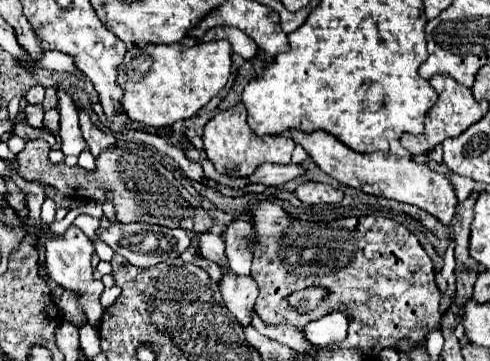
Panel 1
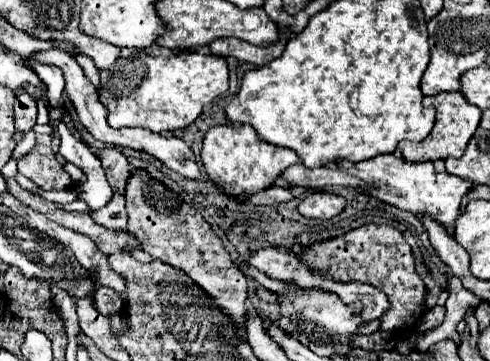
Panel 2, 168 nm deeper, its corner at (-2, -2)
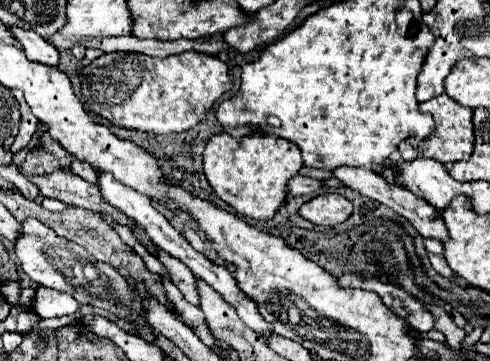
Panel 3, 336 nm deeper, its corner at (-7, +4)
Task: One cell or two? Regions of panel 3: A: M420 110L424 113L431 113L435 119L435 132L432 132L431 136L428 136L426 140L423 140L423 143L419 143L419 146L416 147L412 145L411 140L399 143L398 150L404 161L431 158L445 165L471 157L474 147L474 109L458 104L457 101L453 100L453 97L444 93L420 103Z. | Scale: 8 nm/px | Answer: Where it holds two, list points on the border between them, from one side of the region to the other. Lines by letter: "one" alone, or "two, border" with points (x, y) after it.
A: one

